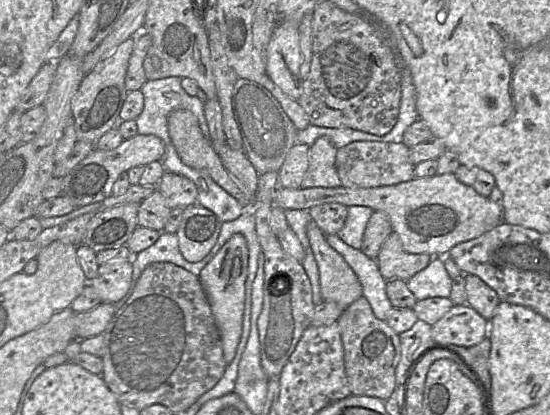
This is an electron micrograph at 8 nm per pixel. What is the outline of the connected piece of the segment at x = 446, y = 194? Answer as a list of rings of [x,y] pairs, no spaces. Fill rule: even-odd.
[[[454,173],[436,174],[393,185],[370,188],[339,187],[312,187],[312,188],[284,188],[279,187],[273,194],[273,206],[282,209],[309,210],[311,207],[325,203],[341,203],[345,206],[368,206],[372,210],[386,213],[395,231],[402,242],[403,248],[413,254],[426,253],[432,257],[448,255],[449,250],[460,242],[476,238],[493,229],[503,221],[502,207],[489,197],[477,193],[472,187],[460,182]]]

